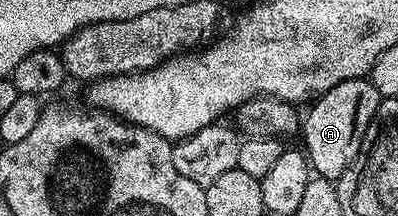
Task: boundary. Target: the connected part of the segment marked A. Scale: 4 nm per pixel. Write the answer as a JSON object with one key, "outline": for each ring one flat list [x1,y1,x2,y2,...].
{"outline":[[368,78,352,79,335,85,308,108,309,116,303,119,303,150,310,168,320,178,336,181,353,164,382,98]]}

